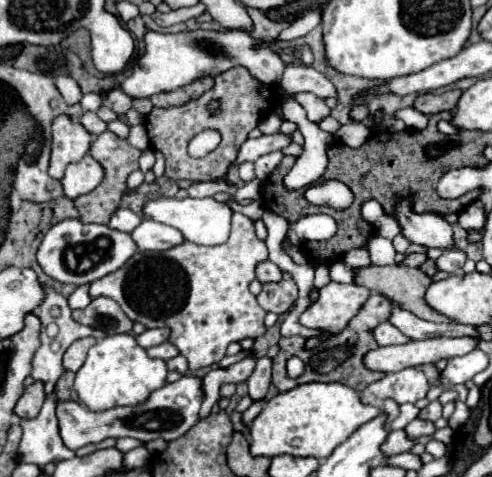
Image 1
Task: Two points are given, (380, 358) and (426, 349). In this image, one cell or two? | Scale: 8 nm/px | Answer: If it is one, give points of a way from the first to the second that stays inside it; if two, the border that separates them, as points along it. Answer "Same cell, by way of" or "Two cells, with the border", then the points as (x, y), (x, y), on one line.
Same cell, by way of (403, 356)

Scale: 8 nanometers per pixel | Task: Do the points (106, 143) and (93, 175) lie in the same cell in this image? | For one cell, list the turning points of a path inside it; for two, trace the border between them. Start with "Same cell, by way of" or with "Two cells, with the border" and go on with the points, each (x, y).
Two cells, with the border (73, 200), (76, 197), (91, 193), (104, 181), (104, 168), (88, 154)

